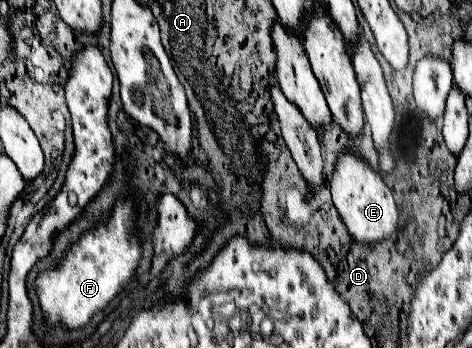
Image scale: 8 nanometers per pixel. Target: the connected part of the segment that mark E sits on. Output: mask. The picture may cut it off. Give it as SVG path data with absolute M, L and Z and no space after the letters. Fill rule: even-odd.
M346 149L338 153L332 177L328 179L328 187L332 193L332 201L344 219L348 233L360 243L376 243L380 239L388 239L390 235L400 231L398 209L392 197L392 191L382 179L382 173L368 165L354 149Z

